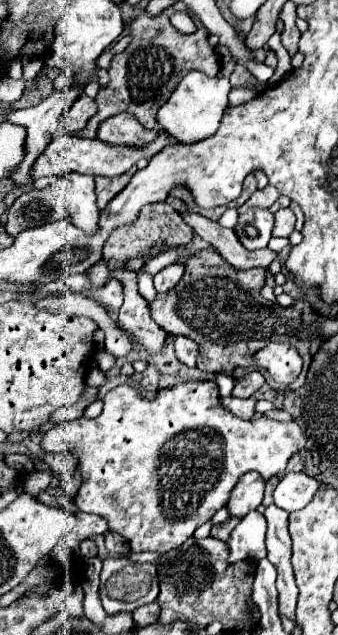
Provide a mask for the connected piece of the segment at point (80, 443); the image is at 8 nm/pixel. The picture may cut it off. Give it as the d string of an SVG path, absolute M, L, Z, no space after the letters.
M186 380L186 382L178 382L174 386L168 386L168 388L162 388L158 390L156 398L154 400L148 400L144 398L134 386L116 386L112 388L106 396L104 396L104 410L100 416L96 418L78 418L78 420L72 420L72 422L62 422L62 424L56 424L54 428L50 428L44 438L42 438L42 450L44 452L66 452L70 456L74 456L78 460L78 472L82 476L82 484L76 492L76 498L74 498L74 504L80 512L90 512L90 514L98 514L102 518L106 518L108 522L108 528L110 532L116 532L120 536L126 538L128 546L132 552L144 552L144 550L154 550L154 552L168 552L172 548L178 548L180 544L184 544L192 534L194 530L208 522L230 498L230 492L232 488L236 486L238 478L250 470L256 470L266 482L276 476L278 472L282 472L288 464L288 458L296 452L300 452L304 448L304 442L306 442L306 436L302 434L300 426L296 422L274 422L274 420L268 420L266 416L260 416L258 420L240 420L236 418L234 414L230 414L226 408L222 408L220 404L220 394L218 394L218 386L214 380L204 380L204 382L194 382L194 380Z

